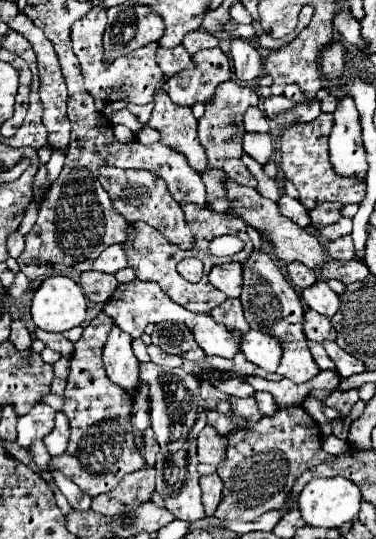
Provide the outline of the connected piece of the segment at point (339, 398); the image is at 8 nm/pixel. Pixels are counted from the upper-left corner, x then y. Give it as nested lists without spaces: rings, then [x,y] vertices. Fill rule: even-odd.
[[[351,389],[351,391],[335,391],[331,397],[325,399],[325,405],[327,405],[327,407],[335,407],[335,409],[339,409],[343,415],[347,415],[357,401],[359,401],[357,389]]]

